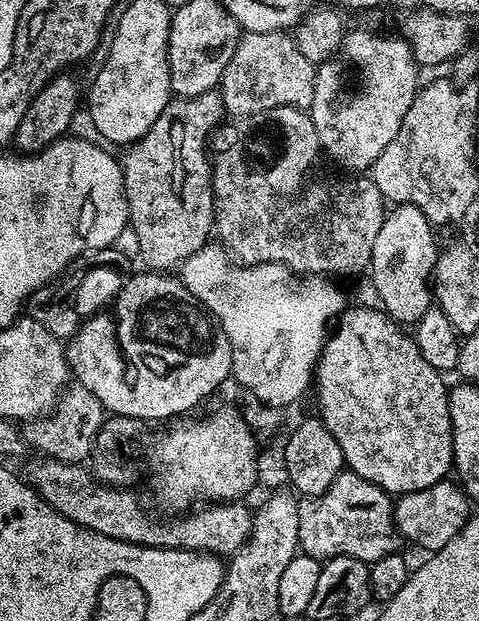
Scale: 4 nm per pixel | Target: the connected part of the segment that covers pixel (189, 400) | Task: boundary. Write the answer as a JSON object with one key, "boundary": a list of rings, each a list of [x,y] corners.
{"boundary":[[[100,312],[92,317],[86,317],[80,323],[80,326],[73,334],[73,337],[68,339],[65,346],[65,361],[69,363],[69,373],[75,379],[76,385],[87,388],[87,392],[95,392],[95,396],[99,400],[99,404],[110,415],[119,417],[135,417],[142,420],[149,418],[173,418],[185,416],[188,410],[193,410],[208,394],[213,394],[221,385],[224,384],[225,378],[230,377],[233,368],[233,349],[229,343],[229,338],[225,334],[220,334],[219,342],[215,344],[215,348],[211,350],[211,354],[193,358],[193,366],[191,366],[191,378],[175,378],[175,386],[161,386],[161,394],[147,394],[147,398],[139,396],[133,398],[135,394],[129,392],[129,388],[125,388],[125,368],[129,368],[127,353],[124,349],[121,350],[121,342],[117,339],[117,330],[111,319],[108,318],[108,313]]]}

